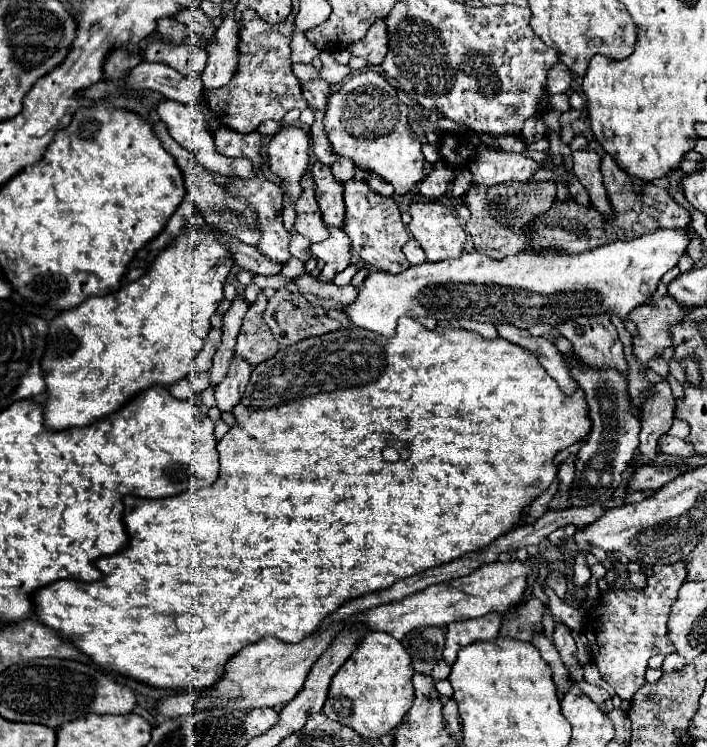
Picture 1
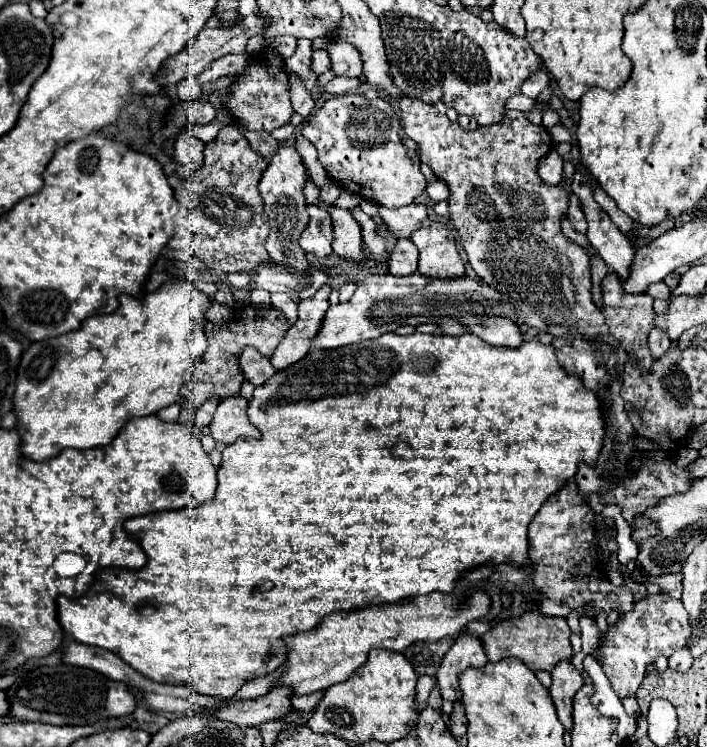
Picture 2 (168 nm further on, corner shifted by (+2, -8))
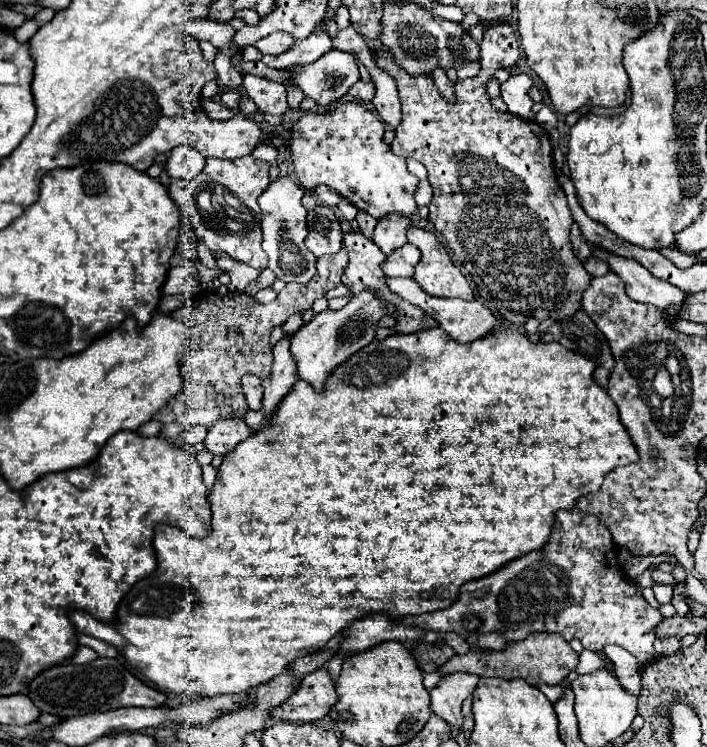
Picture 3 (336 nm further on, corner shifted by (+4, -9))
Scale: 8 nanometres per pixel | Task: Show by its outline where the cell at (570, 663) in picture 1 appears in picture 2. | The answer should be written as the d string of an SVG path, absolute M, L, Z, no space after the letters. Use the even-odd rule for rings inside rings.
M559 661L559 665L551 671L551 677L553 677L553 685L549 691L551 691L553 703L557 707L559 721L565 725L565 729L571 729L573 727L571 701L573 701L573 695L583 685L581 673L575 669L575 665L571 661Z

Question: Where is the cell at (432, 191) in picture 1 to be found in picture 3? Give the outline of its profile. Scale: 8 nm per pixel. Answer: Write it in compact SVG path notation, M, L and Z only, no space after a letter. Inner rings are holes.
M399 216L399 220L397 218L383 218L375 226L373 242L381 248L383 254L389 256L389 254L393 254L393 250L407 244L405 230L409 224L411 224L411 220L403 218L403 216Z

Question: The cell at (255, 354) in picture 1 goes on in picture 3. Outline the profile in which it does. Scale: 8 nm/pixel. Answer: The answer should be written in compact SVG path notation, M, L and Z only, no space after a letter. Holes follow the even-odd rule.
M247 374L241 378L241 388L247 398L247 404L251 410L261 410L261 398L263 398L263 386L261 380L253 374Z

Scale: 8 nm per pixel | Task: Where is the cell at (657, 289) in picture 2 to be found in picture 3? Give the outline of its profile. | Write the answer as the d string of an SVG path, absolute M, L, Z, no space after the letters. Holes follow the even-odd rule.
M595 248L593 254L601 256L603 260L609 262L611 270L625 282L627 296L631 300L653 304L653 306L657 306L661 310L673 308L675 314L681 312L681 306L683 306L687 294L683 290L679 290L677 286L653 276L649 270L645 270L643 266L639 266L633 260L619 258L615 254L607 254L601 248Z

